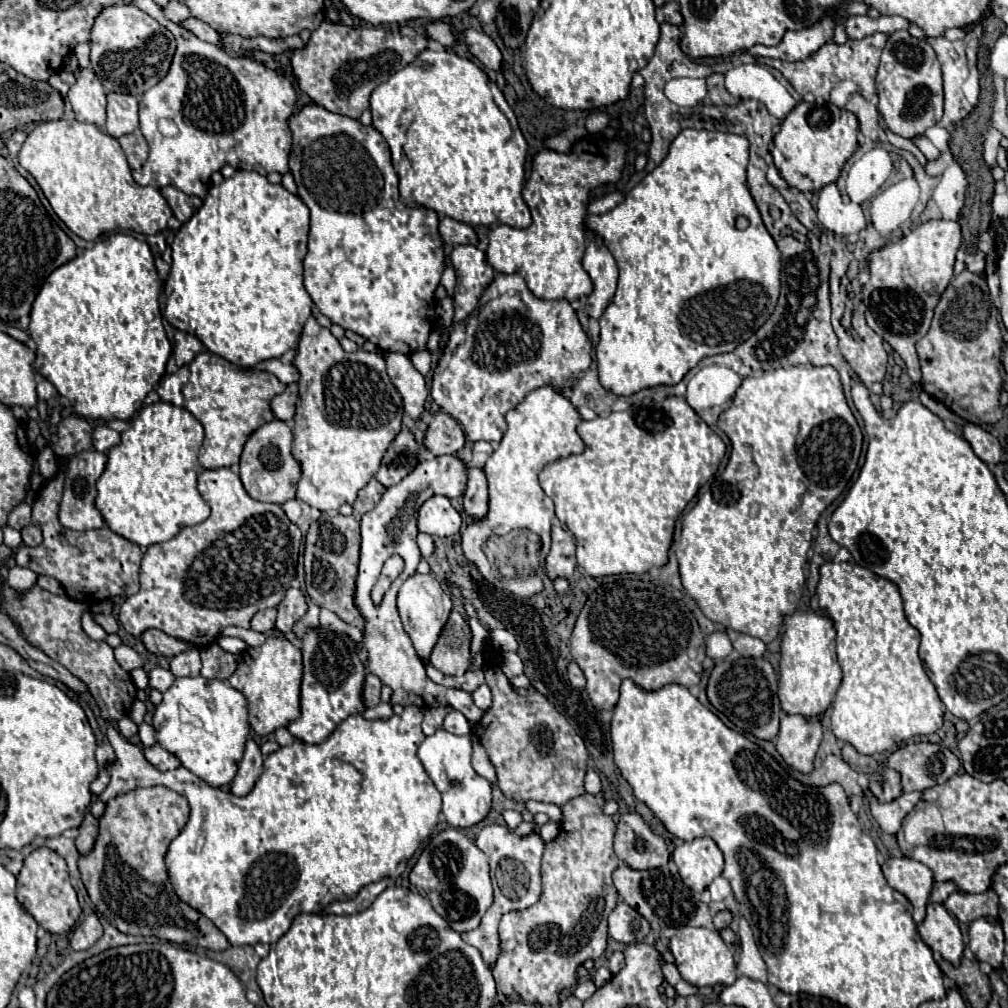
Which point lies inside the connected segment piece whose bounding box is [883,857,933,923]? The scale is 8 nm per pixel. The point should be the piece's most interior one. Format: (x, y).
(913, 879)

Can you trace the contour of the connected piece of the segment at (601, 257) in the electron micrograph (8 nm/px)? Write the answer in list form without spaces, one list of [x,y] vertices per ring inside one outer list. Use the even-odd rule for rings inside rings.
[[[589,231],[587,237],[589,245],[583,257],[583,267],[593,279],[593,293],[587,297],[585,315],[599,319],[615,295],[617,267],[613,255],[607,251],[607,247],[603,247],[603,241],[595,239],[595,235],[591,235]]]

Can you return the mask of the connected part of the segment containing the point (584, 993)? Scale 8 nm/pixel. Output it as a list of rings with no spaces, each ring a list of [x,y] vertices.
[[[587,977],[587,979],[581,979],[579,983],[577,983],[577,987],[575,987],[575,991],[573,991],[573,995],[577,997],[577,999],[581,999],[581,1001],[585,1001],[585,999],[589,999],[593,993],[595,993],[595,983],[593,983],[593,979],[591,977]]]

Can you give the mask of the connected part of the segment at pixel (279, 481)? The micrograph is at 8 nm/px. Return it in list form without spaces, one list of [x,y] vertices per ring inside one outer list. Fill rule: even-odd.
[[[279,419],[265,423],[263,427],[259,427],[259,431],[251,433],[241,455],[241,483],[253,499],[267,503],[283,503],[295,497],[301,469],[291,455],[291,443],[293,443],[291,427]]]

